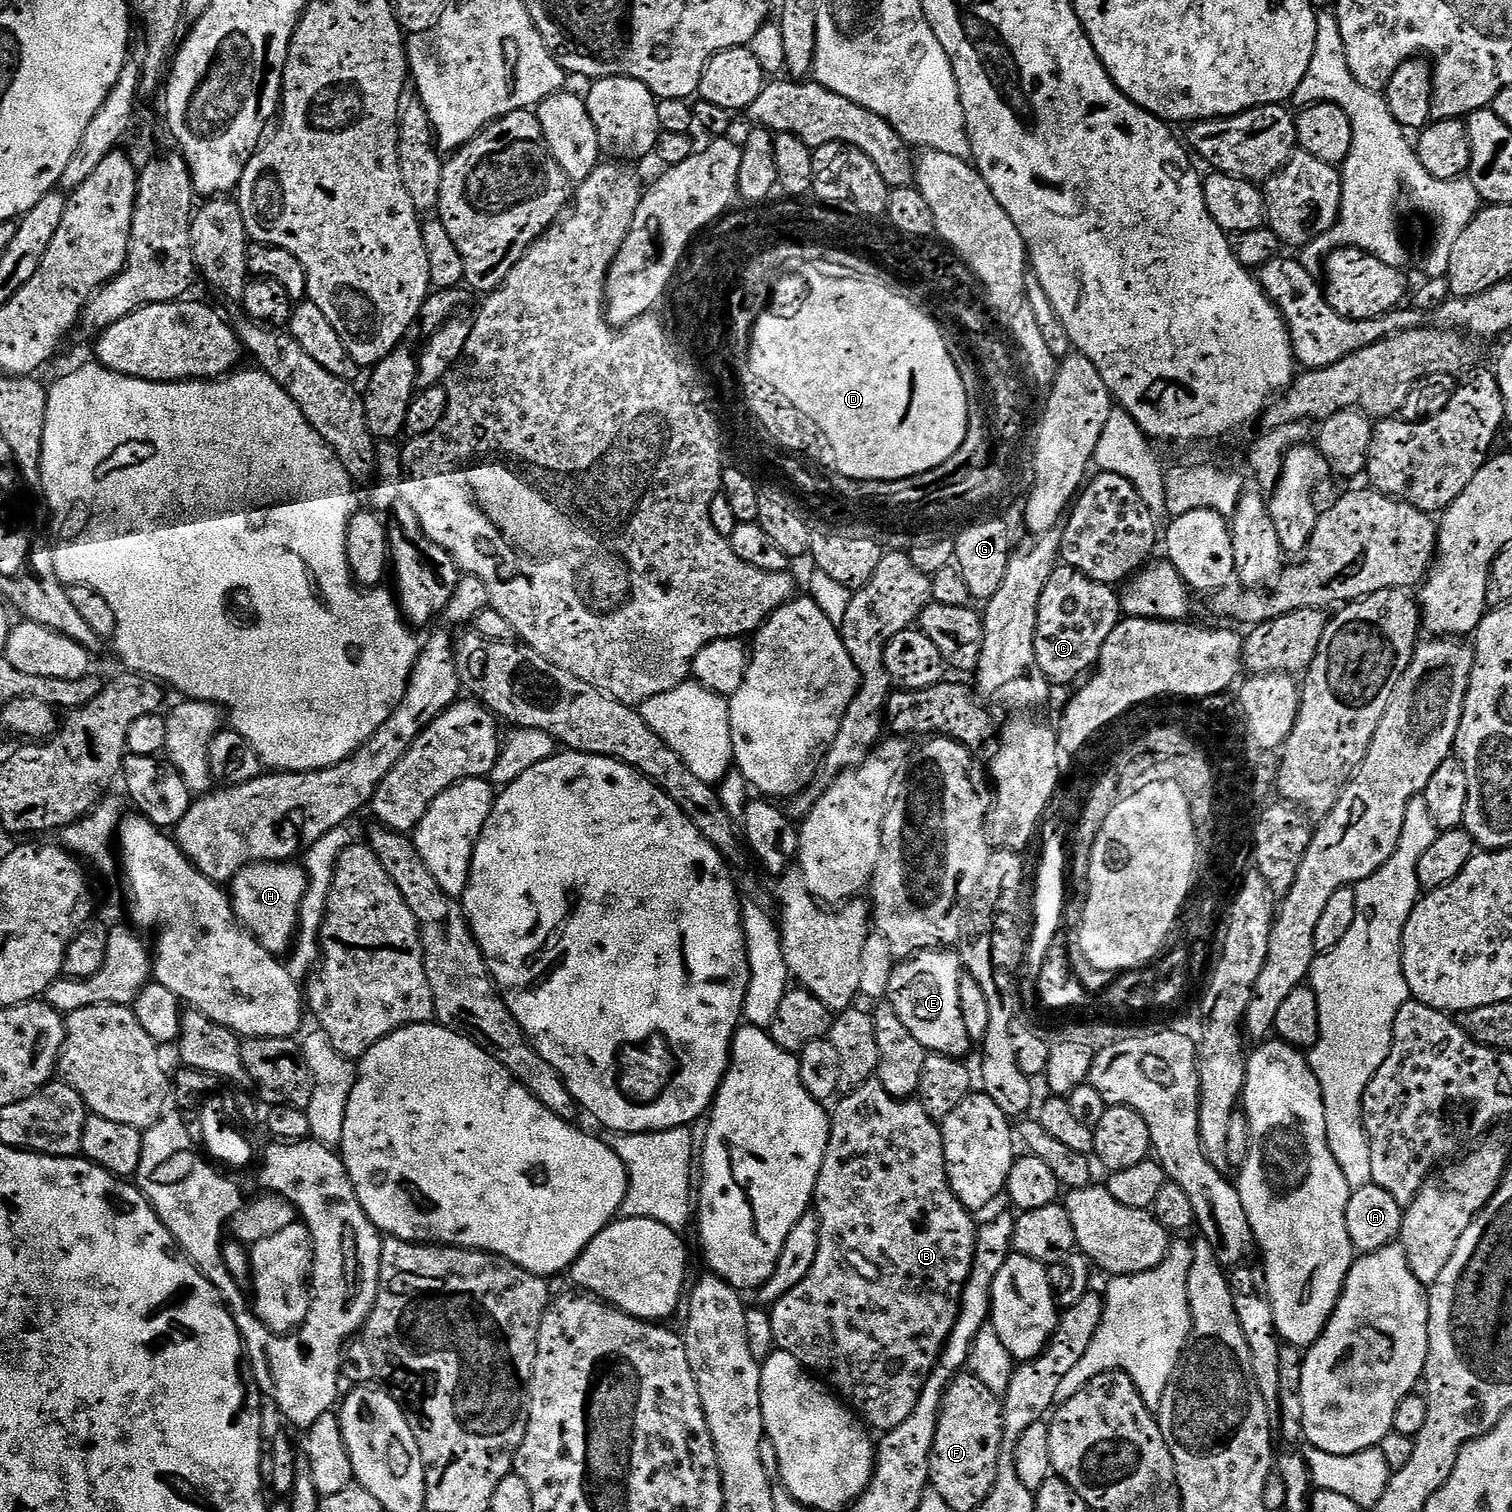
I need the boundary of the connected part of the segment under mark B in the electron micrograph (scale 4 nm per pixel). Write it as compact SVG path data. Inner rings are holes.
M869 1082L860 1088L849 1091L848 1097L837 1099L830 1112L828 1125L828 1145L822 1162L822 1170L818 1174L814 1211L820 1220L820 1241L818 1242L818 1258L814 1258L814 1266L794 1290L790 1290L775 1304L771 1305L770 1315L774 1326L774 1342L779 1351L790 1354L809 1372L815 1374L839 1399L843 1400L869 1429L883 1434L892 1432L910 1414L914 1414L914 1406L918 1406L918 1398L926 1386L936 1363L940 1361L940 1351L950 1338L950 1330L954 1330L954 1322L960 1313L962 1290L968 1281L972 1269L972 1259L976 1249L976 1233L978 1224L973 1213L958 1202L946 1174L946 1158L944 1157L944 1134L941 1125L926 1114L919 1099L895 1100L878 1082Z

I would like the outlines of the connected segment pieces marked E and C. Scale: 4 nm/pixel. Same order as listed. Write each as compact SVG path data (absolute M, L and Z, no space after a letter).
M952 950L920 952L897 963L890 978L887 1003L902 1018L906 1030L922 1042L930 1054L937 1056L967 1057L970 1041L966 1022L962 1022L962 1005L958 1002L958 982L962 975L959 955Z
M1056 567L1042 590L1034 634L1034 654L1049 685L1072 684L1084 671L1095 669L1106 638L1114 634L1121 619L1120 598L1113 585L1094 581L1078 569Z

